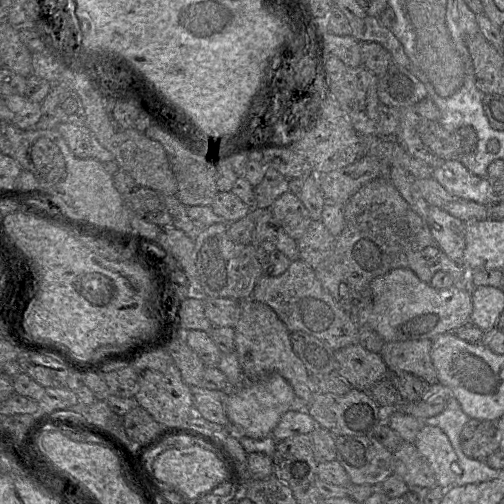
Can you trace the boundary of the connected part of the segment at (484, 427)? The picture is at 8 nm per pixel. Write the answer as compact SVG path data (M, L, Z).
M470 418L460 434L463 453L474 460L486 460L500 448L496 421Z

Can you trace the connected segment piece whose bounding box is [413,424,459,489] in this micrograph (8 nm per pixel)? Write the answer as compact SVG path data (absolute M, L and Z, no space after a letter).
M423 424L413 443L432 469L436 483L443 489L459 478L459 464L452 445L439 427Z

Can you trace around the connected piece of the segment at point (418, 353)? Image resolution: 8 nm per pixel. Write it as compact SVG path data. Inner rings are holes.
M430 339L385 342L380 355L390 374L411 373L431 385L438 382L431 358L432 344Z

